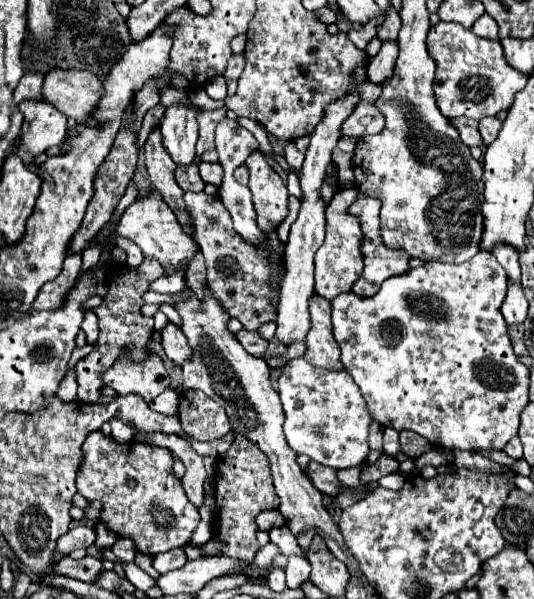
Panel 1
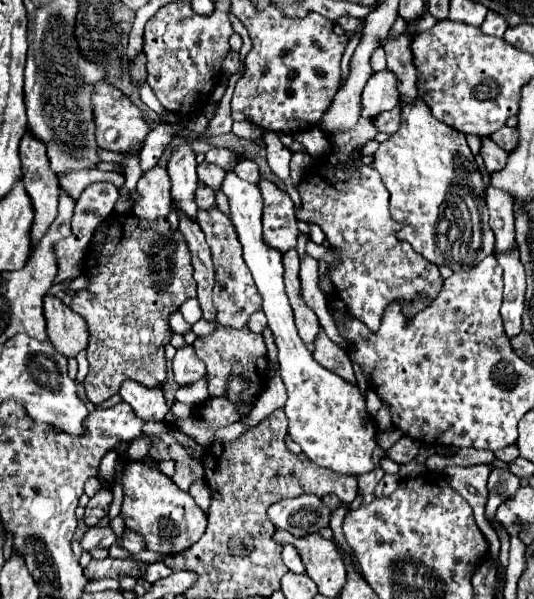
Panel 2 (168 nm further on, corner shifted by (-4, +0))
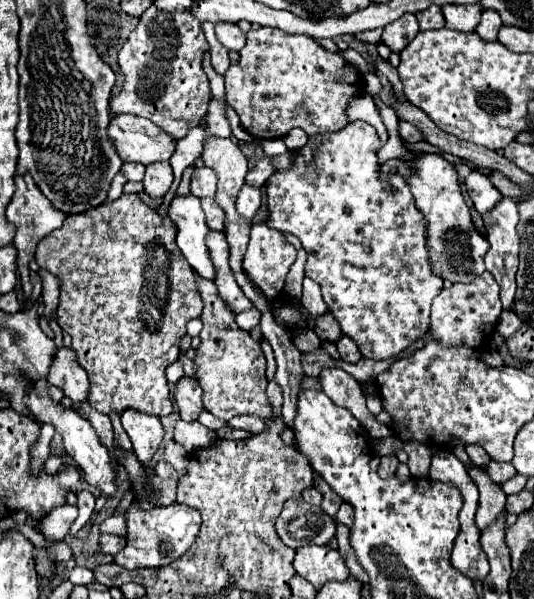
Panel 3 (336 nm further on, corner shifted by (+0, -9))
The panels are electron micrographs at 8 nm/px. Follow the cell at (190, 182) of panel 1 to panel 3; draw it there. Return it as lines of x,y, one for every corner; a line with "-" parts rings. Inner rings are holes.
202,199
202,209
204,209
204,213
206,213
206,221
208,221
208,227
212,229
212,231
220,231
220,233
224,233
226,231
226,215
224,215
224,211
220,211
220,207
216,205
216,201
214,199

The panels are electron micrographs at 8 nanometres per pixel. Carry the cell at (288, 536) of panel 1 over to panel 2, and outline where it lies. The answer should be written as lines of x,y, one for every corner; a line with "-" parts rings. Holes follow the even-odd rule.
284,544
284,546
282,546
282,560
284,560
284,564
290,568
290,572
296,572
296,574
304,572
304,564
302,564
302,558
300,558
296,546

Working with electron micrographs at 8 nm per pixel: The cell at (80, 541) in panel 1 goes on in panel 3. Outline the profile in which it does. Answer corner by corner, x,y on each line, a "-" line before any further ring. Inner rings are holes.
102,535
100,537
100,547
104,553
116,555
118,551
122,551
126,545
126,537
118,537
118,535

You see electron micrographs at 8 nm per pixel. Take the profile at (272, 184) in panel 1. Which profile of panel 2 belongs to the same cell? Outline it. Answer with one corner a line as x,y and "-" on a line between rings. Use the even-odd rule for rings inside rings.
260,178
258,186
264,198
264,242
280,252
286,252
296,246
298,236
294,202
288,192
280,190
268,178

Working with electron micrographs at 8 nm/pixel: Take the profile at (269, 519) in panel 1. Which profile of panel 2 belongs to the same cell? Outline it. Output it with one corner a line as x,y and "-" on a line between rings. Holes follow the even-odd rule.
302,494
276,502
268,510
268,518
280,530
288,530
296,538
318,532
330,522
330,510
320,502
318,496

